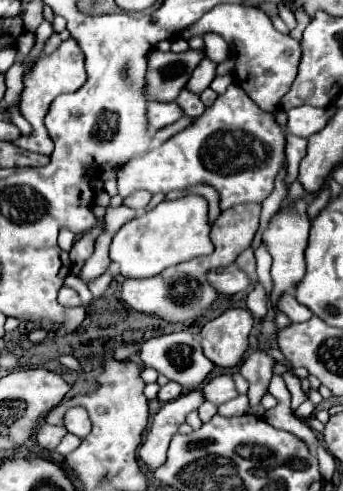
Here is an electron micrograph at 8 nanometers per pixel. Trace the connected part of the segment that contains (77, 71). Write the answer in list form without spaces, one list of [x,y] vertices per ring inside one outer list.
[[[70,37],[66,41],[62,41],[60,49],[54,51],[52,55],[44,55],[38,59],[38,63],[32,67],[32,71],[28,71],[24,75],[24,91],[22,91],[22,97],[20,97],[19,109],[22,116],[34,127],[32,135],[24,135],[16,141],[18,147],[22,149],[28,149],[28,151],[34,151],[34,153],[46,153],[50,155],[52,149],[54,149],[54,143],[46,131],[44,119],[46,113],[48,113],[48,107],[50,103],[62,95],[62,93],[72,93],[76,91],[80,85],[84,85],[84,79],[86,79],[86,67],[84,67],[84,53],[80,51],[78,43]]]

